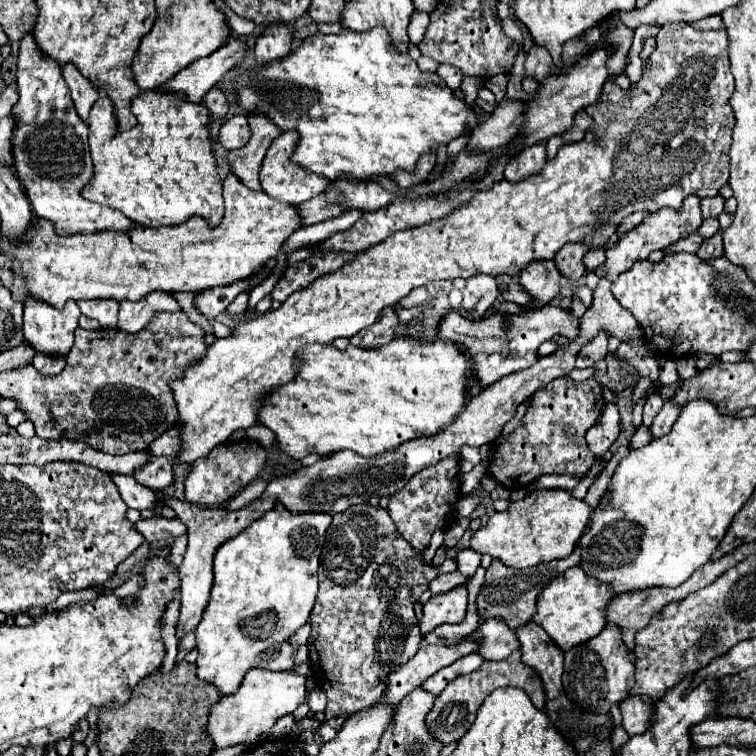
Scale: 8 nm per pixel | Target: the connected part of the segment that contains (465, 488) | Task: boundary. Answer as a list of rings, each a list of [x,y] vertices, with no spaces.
[[[481,461],[477,466],[474,466],[474,468],[469,473],[465,473],[460,476],[460,492],[463,495],[470,494],[480,485],[481,478],[485,475],[483,464],[484,462]]]

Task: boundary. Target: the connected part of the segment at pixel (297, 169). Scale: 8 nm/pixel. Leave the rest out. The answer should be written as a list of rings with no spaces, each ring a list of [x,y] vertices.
[[[293,129],[281,133],[269,147],[265,159],[263,159],[263,167],[261,167],[261,185],[263,191],[269,193],[273,199],[281,201],[281,203],[289,203],[289,205],[301,205],[305,201],[309,201],[311,197],[323,193],[331,181],[319,179],[315,173],[309,173],[307,169],[301,169],[301,165],[293,165],[291,155],[293,155],[293,145],[297,145],[297,133],[293,133]]]

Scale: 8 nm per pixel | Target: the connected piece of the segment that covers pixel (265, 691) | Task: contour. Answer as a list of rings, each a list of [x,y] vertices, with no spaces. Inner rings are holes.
[[[249,669],[241,681],[241,687],[237,689],[237,693],[233,695],[221,695],[219,701],[213,705],[211,713],[209,713],[209,721],[205,723],[205,735],[211,737],[215,747],[233,747],[233,745],[255,745],[259,741],[263,741],[271,727],[275,725],[275,721],[287,713],[293,713],[305,699],[305,677],[297,675],[295,671],[265,671],[265,669]]]

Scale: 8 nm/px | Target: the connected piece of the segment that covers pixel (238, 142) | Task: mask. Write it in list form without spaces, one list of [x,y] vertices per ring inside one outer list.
[[[233,115],[229,119],[225,119],[225,123],[221,125],[219,129],[219,143],[233,151],[233,149],[241,149],[251,137],[251,131],[249,131],[249,123],[247,123],[247,117],[243,115]]]

